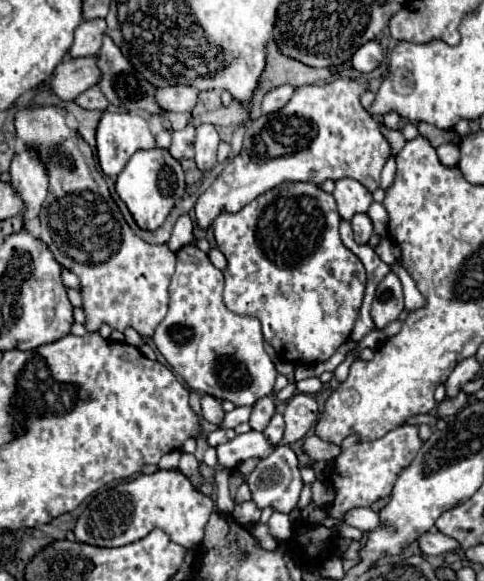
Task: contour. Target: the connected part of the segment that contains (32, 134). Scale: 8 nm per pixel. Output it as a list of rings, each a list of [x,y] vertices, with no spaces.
[[[32,107],[18,111],[16,115],[16,135],[22,139],[22,143],[30,149],[34,149],[44,161],[46,173],[48,173],[48,191],[56,199],[46,199],[40,213],[42,233],[40,239],[48,245],[54,259],[68,271],[76,273],[80,279],[80,295],[82,295],[82,311],[86,315],[86,331],[98,331],[102,323],[108,323],[116,331],[124,331],[126,327],[136,329],[142,337],[150,337],[156,329],[156,325],[164,319],[168,311],[168,285],[174,273],[176,255],[168,249],[166,243],[162,245],[150,245],[144,239],[140,239],[132,227],[122,217],[116,201],[112,199],[108,185],[94,181],[92,171],[86,163],[86,157],[82,155],[78,147],[76,133],[66,125],[64,115],[56,107]]]

